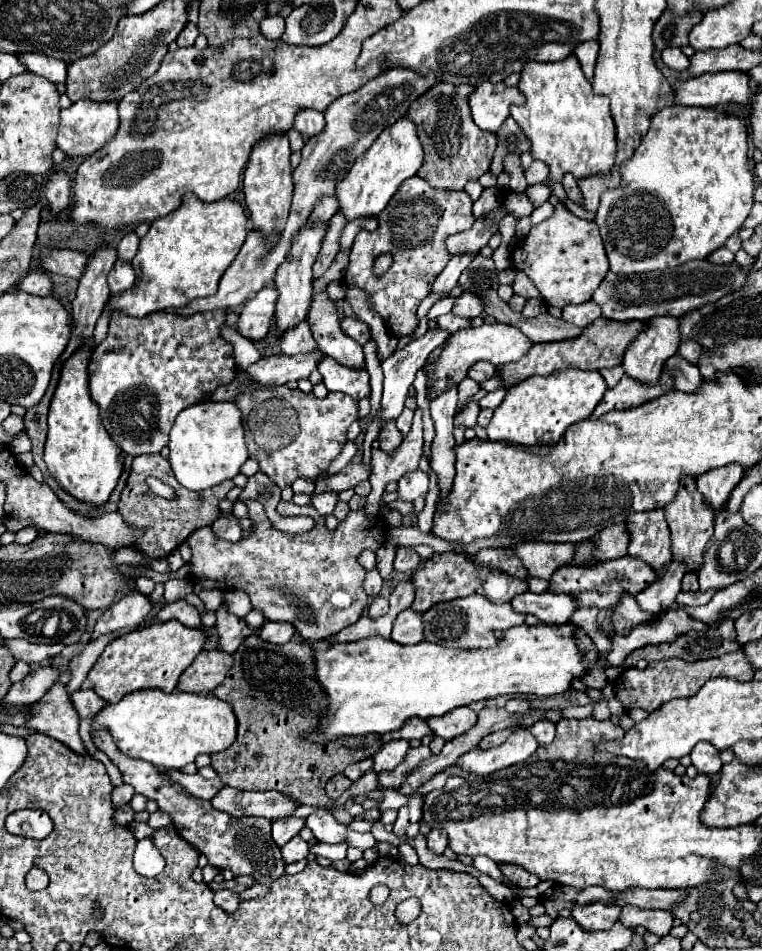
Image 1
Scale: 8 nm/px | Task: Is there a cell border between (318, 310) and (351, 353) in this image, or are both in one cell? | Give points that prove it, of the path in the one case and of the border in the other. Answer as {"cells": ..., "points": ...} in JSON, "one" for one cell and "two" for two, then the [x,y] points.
{"cells":"one","points":[[336,330]]}

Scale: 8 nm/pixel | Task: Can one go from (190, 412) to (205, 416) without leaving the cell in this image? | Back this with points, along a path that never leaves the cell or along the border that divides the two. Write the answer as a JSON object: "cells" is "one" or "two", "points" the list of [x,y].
{"cells":"one","points":[[198,417]]}

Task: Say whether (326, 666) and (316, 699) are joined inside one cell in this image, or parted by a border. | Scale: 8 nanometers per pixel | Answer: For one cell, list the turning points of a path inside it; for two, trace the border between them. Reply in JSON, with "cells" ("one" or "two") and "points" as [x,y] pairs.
{"cells":"two","points":[[316,651],[317,679],[325,693],[329,696],[330,705],[326,713],[319,719],[319,731],[308,736],[308,738],[312,739]]}

